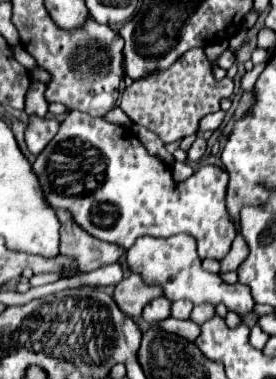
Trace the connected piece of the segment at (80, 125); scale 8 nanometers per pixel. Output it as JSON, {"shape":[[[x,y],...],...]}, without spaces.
{"shape":[[[69,112],[55,138],[47,144],[47,148],[35,158],[33,172],[39,178],[43,198],[53,208],[65,208],[71,212],[73,220],[85,228],[91,236],[119,244],[123,248],[131,248],[133,242],[139,236],[173,236],[179,232],[187,232],[197,240],[199,258],[213,258],[221,260],[235,238],[235,224],[231,224],[227,206],[225,206],[225,194],[227,194],[227,182],[229,174],[221,166],[205,164],[201,166],[191,178],[185,182],[175,182],[171,176],[171,170],[165,166],[165,162],[153,158],[147,154],[139,138],[121,126],[105,122],[105,118],[91,118],[85,112]]]}

